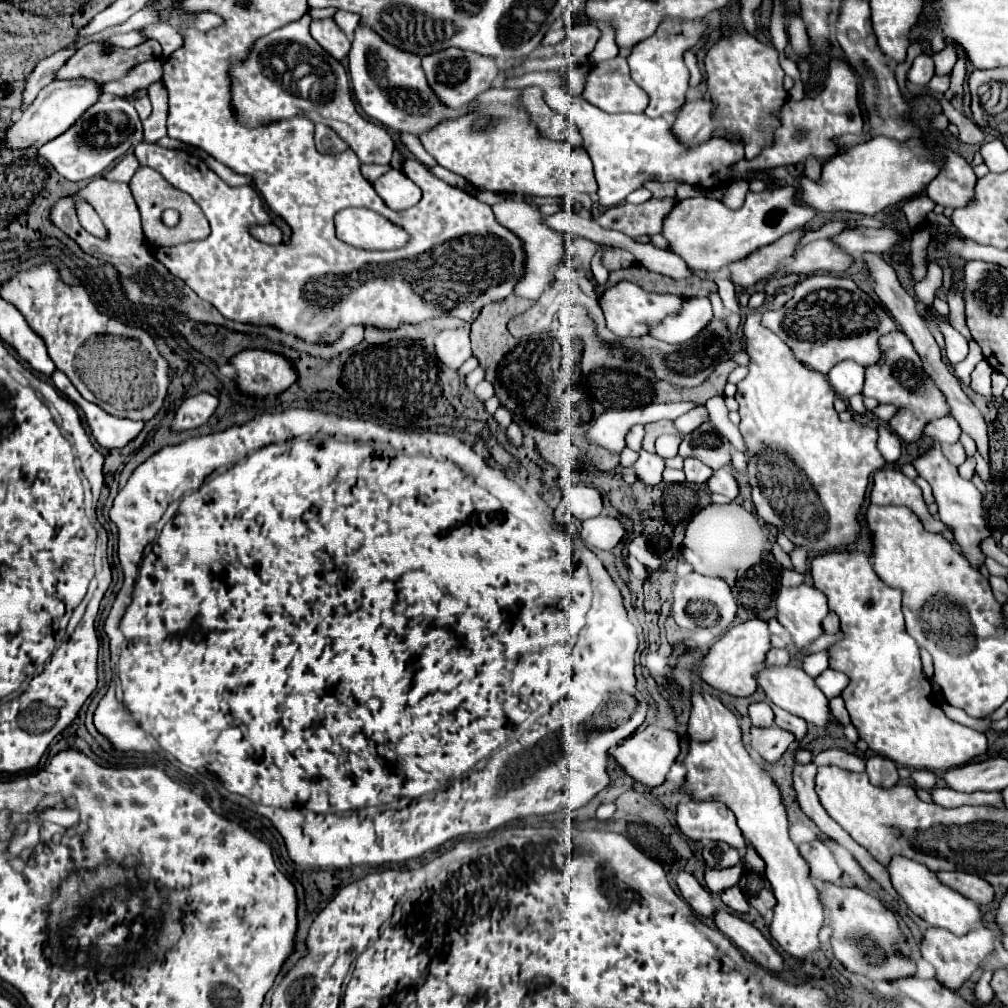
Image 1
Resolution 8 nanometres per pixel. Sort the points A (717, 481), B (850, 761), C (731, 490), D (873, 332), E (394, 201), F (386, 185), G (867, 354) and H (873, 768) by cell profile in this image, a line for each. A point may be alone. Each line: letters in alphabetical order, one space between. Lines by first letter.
A C
B
D G
E F
H

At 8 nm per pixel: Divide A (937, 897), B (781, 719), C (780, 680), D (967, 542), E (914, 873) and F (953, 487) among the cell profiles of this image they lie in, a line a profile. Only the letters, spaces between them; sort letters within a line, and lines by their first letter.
A E
B
C
D F

